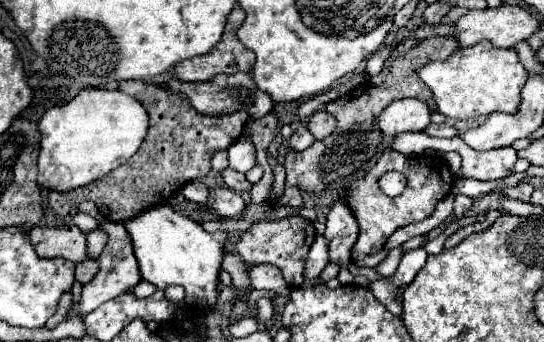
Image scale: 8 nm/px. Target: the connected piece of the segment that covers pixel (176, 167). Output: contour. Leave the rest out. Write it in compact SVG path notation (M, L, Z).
M142 80L120 82L120 90L134 96L150 114L150 130L140 150L120 168L106 174L104 178L90 182L72 192L50 192L48 206L58 216L66 216L82 200L92 200L102 216L110 222L126 222L138 216L146 208L164 204L184 184L200 180L210 172L212 154L226 150L234 140L240 138L246 126L246 112L234 112L226 116L204 116L196 112L184 94L172 94L162 84L148 84Z

